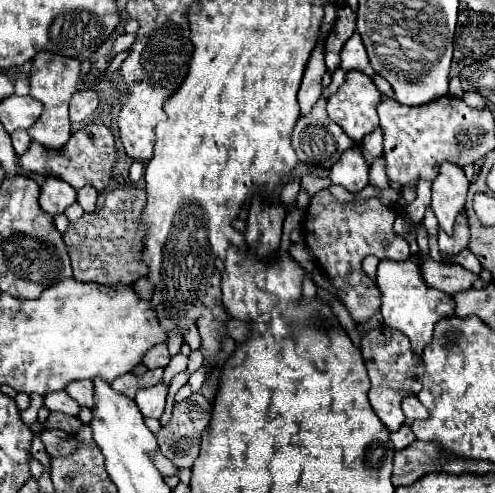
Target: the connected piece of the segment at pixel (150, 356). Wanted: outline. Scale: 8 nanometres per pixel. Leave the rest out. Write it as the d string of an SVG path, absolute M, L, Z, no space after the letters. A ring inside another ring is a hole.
M155 346L151 348L145 358L143 358L143 364L149 368L149 370L155 370L155 368L167 368L171 356L167 352L167 346Z

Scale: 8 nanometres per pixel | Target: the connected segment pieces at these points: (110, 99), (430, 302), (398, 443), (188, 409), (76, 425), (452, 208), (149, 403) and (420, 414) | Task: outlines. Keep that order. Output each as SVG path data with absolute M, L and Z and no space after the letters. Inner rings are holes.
M91 72L83 76L83 82L85 82L87 88L91 88L99 94L101 114L93 122L83 126L81 130L73 132L69 142L61 150L49 150L45 146L41 146L39 142L31 142L29 150L19 158L19 166L27 174L59 176L65 182L69 182L75 190L81 190L83 186L91 184L99 192L103 192L107 188L109 180L111 180L111 170L113 170L113 164L117 160L117 148L115 148L115 140L113 140L113 132L111 132L111 124L113 124L111 122L111 108L119 104L121 90L117 86L113 86L111 82L107 82L107 80L101 80L101 78L93 76Z
M417 254L409 256L407 260L381 260L379 270L377 270L377 282L383 294L383 322L387 326L393 326L397 330L403 330L403 334L409 336L413 352L423 354L423 348L431 342L433 338L433 326L447 316L455 314L455 302L451 294L439 292L435 288L429 288L423 282L421 274L421 258Z
M403 424L397 432L391 432L391 440L395 444L395 450L403 450L403 448L407 448L415 440L415 434L411 432L409 424Z
M199 392L177 402L171 420L155 434L163 456L177 468L191 468L199 454L201 434L207 428L209 418L211 404Z
M51 412L51 416L45 422L45 428L59 428L69 434L75 434L75 430L81 428L81 422L77 416L69 416L63 412Z
M443 162L439 166L439 174L433 180L433 198L431 208L439 220L439 226L453 234L453 224L457 214L465 206L469 180L461 166L455 166L453 162Z
M159 382L157 386L139 390L135 402L137 402L143 416L159 420L165 410L165 398L167 398L167 386L163 382Z
M407 396L403 398L403 412L409 420L427 420L429 418L429 412L427 408L421 406L421 402L415 398L415 396Z

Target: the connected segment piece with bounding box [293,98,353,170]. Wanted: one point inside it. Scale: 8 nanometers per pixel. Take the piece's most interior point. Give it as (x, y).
(318, 141)

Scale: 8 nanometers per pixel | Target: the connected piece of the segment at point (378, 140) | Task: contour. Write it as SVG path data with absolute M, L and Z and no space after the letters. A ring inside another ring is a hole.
M377 126L371 134L363 138L363 156L369 162L373 162L381 154L383 154L383 134L381 134L381 128Z

